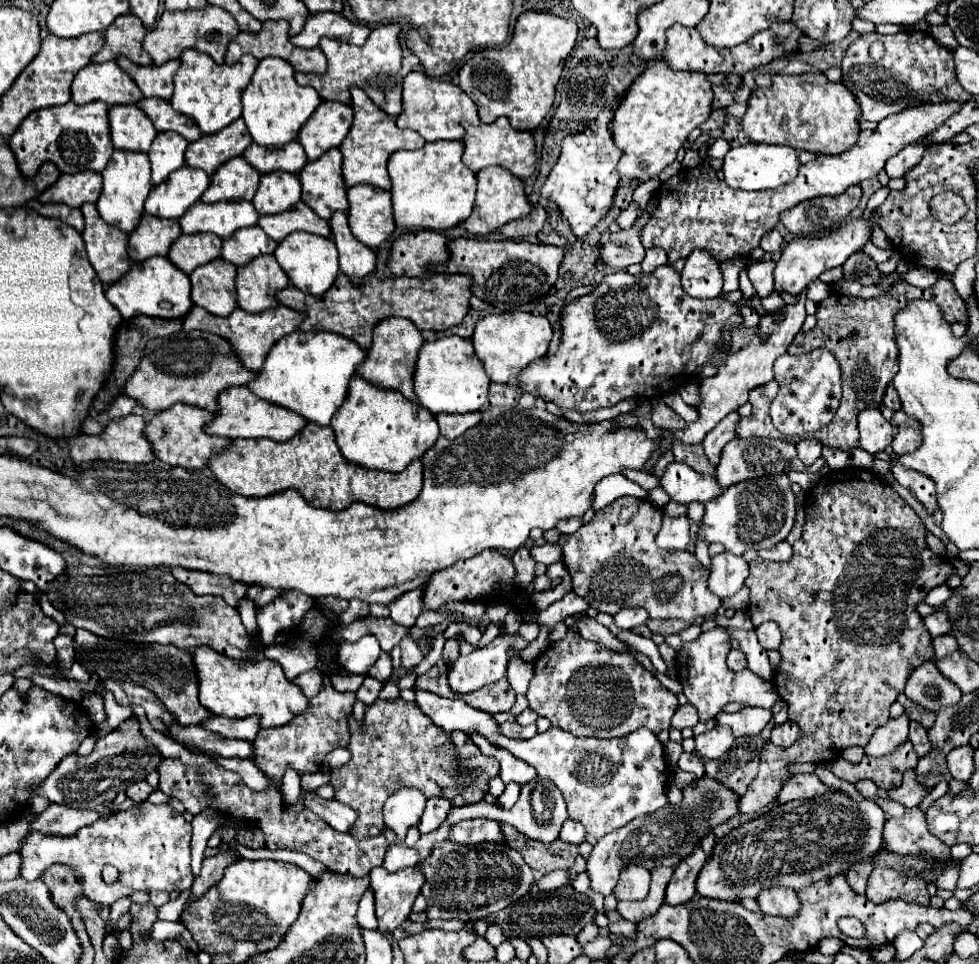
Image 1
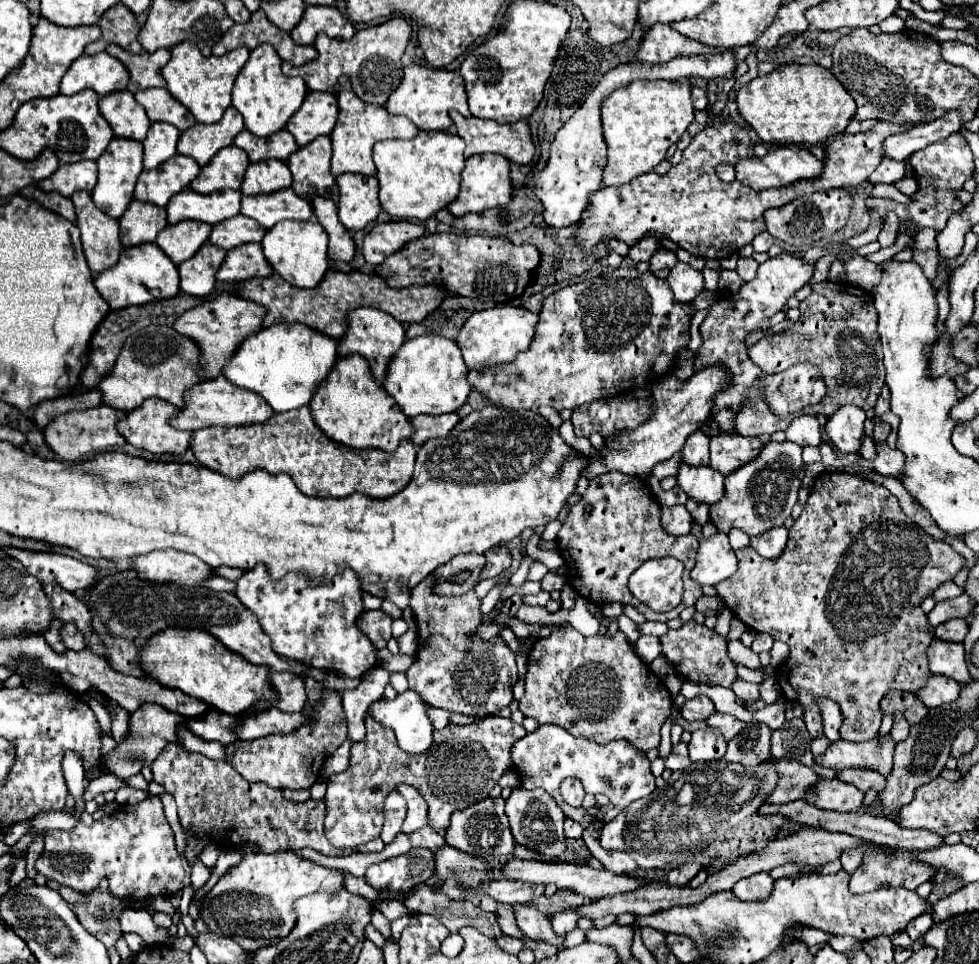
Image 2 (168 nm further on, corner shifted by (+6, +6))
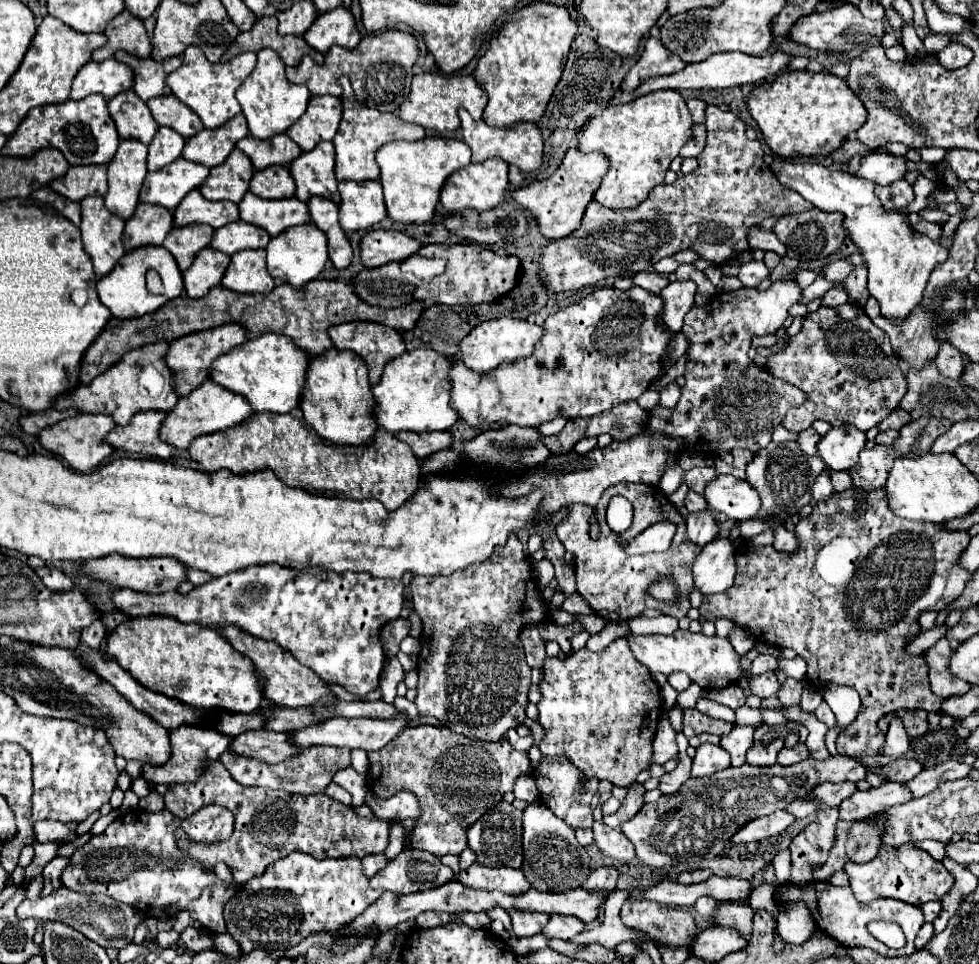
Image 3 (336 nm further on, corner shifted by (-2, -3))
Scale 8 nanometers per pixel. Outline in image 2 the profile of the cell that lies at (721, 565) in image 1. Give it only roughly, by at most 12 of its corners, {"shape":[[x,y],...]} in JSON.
{"shape":[[726,533],[700,541],[690,577],[718,585],[738,561]]}

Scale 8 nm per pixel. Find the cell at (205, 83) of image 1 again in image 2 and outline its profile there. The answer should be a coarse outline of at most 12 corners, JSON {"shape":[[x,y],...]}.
{"shape":[[192,41],[172,47],[166,89],[198,123],[230,107],[248,49],[202,57]]}

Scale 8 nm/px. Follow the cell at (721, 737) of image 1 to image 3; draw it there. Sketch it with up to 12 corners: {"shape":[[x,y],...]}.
{"shape":[[700,744],[692,776],[712,776],[730,766],[730,754],[716,744]]}

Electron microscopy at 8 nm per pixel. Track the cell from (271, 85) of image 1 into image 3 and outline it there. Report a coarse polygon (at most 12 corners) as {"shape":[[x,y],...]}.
{"shape":[[274,50],[236,90],[254,138],[284,134],[310,92],[284,76]]}

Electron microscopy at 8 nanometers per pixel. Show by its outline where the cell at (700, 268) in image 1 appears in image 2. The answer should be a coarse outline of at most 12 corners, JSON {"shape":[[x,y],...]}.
{"shape":[[678,261],[666,283],[674,301],[688,303],[704,291],[702,273]]}

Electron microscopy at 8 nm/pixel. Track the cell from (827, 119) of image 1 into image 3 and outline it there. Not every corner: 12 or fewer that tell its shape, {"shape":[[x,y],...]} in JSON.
{"shape":[[782,72],[748,112],[782,158],[826,156],[866,122],[830,72]]}

